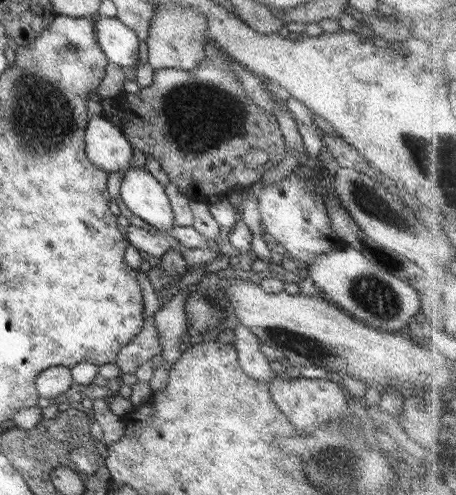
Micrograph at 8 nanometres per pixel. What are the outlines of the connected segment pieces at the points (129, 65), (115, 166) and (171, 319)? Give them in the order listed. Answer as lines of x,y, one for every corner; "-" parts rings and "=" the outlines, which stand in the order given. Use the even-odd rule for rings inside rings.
99,13
93,16
92,24
98,45
109,63
122,69
132,69
140,63
138,46
141,41
133,30
116,17
111,18
=
106,116
89,117
85,142
90,162
107,173
125,172
131,167
134,148
123,131
=
182,288
153,315
160,337
161,355
171,366
181,356
180,345
187,325
186,311
184,311
186,298
188,298
188,288

